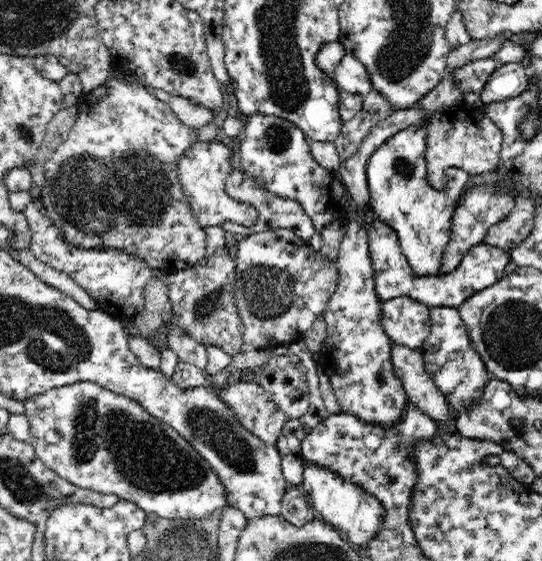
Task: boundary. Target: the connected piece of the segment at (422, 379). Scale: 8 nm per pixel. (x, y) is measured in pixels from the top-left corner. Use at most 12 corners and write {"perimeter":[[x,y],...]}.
{"perimeter":[[391,341],[407,400],[437,422],[450,404],[424,367],[423,353]]}

